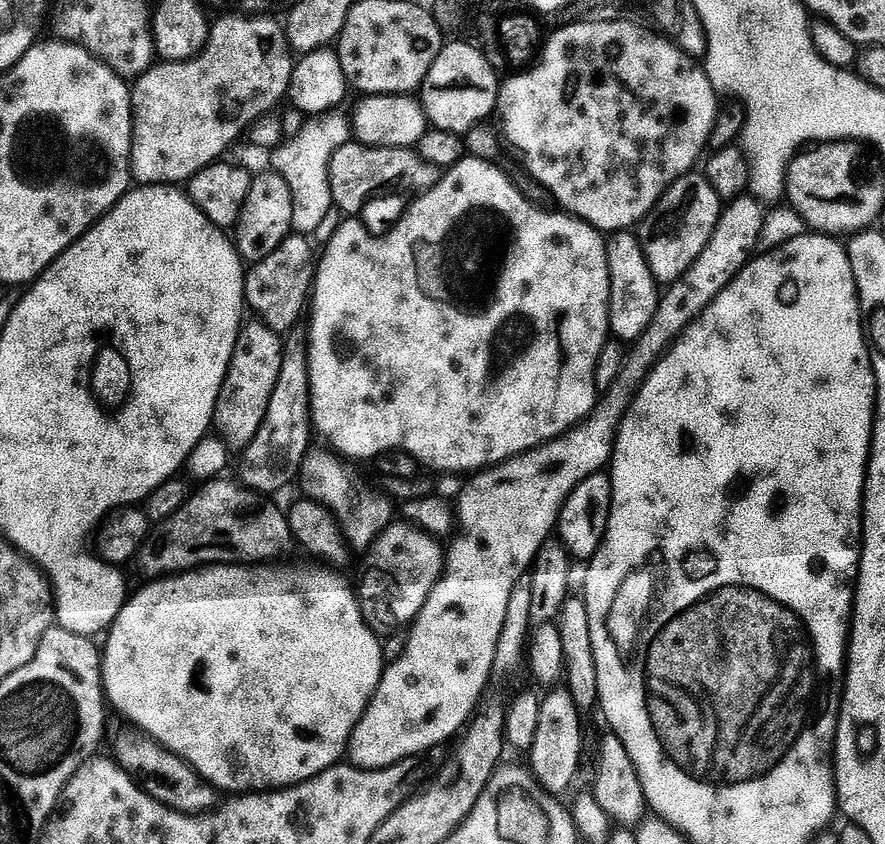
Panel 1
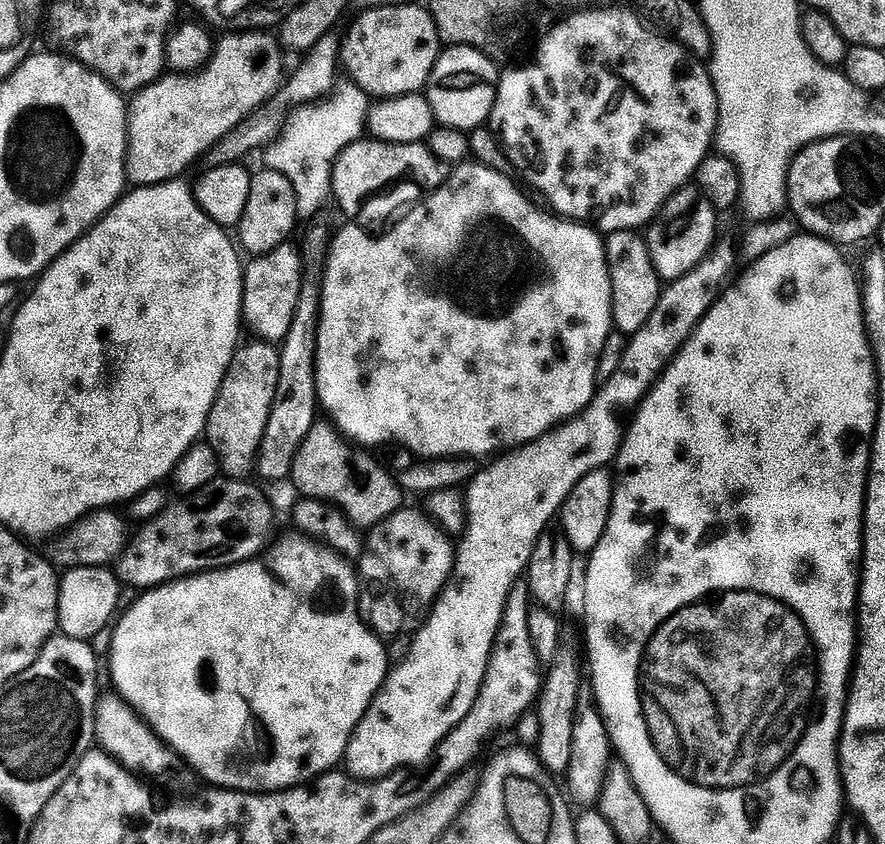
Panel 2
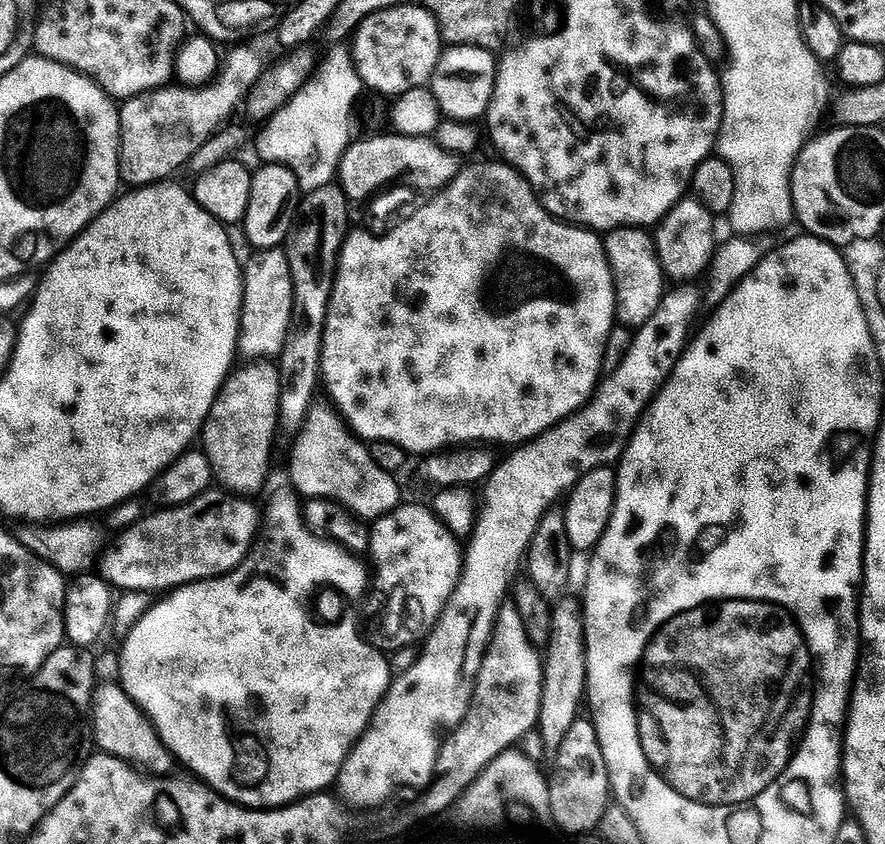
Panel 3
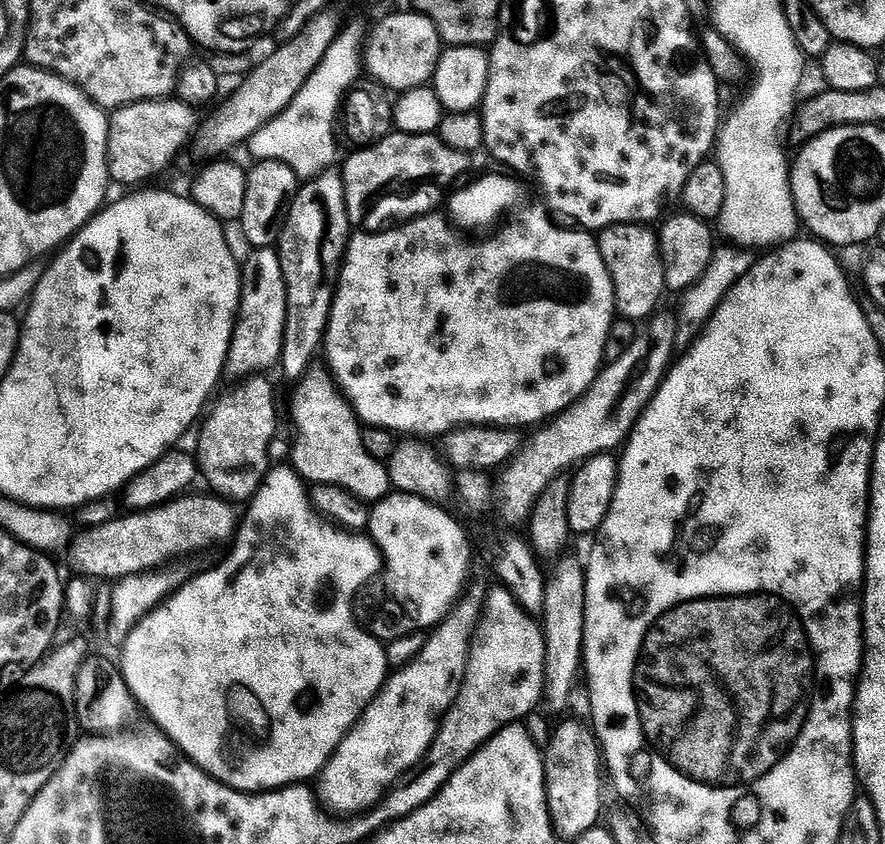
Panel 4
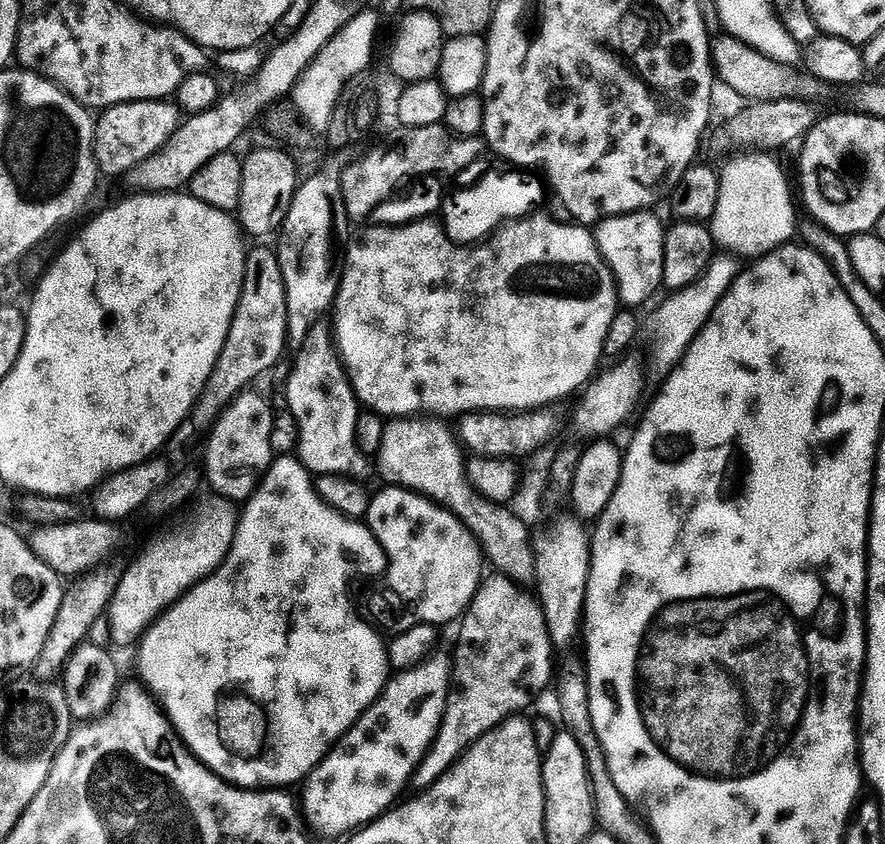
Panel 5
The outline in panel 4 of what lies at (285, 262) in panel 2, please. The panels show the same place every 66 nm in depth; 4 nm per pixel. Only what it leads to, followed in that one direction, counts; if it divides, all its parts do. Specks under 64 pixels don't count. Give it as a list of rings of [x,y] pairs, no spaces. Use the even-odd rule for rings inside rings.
[[[275,247],[252,248],[249,256],[242,260],[240,269],[240,310],[236,313],[236,327],[232,329],[232,347],[228,349],[227,375],[247,378],[253,374],[264,374],[280,363],[280,351],[284,345],[284,327],[288,313],[286,278],[282,272],[279,251]]]

